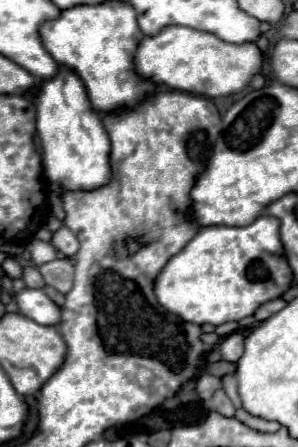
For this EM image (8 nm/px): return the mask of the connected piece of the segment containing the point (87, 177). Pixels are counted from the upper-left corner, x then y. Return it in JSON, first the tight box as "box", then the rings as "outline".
{"box":[36,68,112,190],"outline":[[[60,68],[54,78],[40,82],[36,110],[36,130],[46,164],[46,178],[52,190],[96,190],[108,184],[112,178],[110,138],[102,118],[90,106],[84,82],[68,68]]]}

